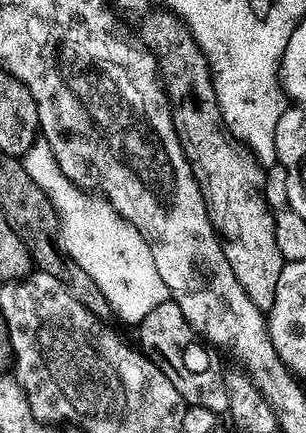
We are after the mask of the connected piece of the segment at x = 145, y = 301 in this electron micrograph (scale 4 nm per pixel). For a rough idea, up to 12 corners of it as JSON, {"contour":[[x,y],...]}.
{"contour":[[38,138],[23,157],[65,253],[116,319],[170,299],[149,241],[61,172]]}

